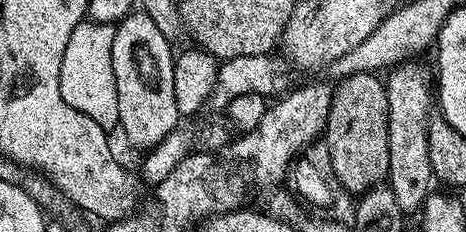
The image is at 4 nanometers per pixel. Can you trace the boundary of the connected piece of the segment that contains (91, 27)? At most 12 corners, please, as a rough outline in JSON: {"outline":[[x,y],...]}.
{"outline":[[79,22],[62,57],[70,107],[118,125],[114,27]]}

